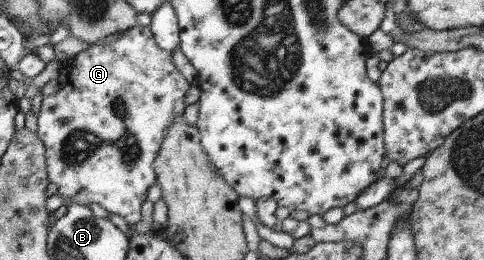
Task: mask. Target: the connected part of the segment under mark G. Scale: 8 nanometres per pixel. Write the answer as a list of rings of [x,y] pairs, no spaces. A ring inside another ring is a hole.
[[[134,25],[132,28],[125,30],[120,39],[113,42],[99,43],[99,45],[93,45],[79,52],[70,60],[66,59],[59,63],[58,73],[59,90],[57,90],[57,93],[43,97],[36,115],[35,132],[44,145],[48,181],[57,185],[57,194],[66,201],[66,207],[70,203],[78,203],[87,207],[89,203],[98,203],[105,211],[123,217],[128,225],[137,223],[143,218],[140,213],[140,205],[145,200],[147,188],[155,181],[156,175],[152,163],[161,147],[166,129],[171,125],[171,122],[182,118],[185,107],[183,95],[185,95],[185,91],[189,89],[190,85],[173,66],[171,53],[159,49],[153,35],[151,35],[149,26]]]

